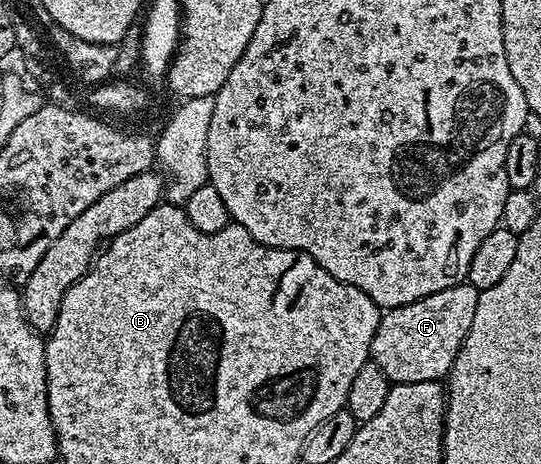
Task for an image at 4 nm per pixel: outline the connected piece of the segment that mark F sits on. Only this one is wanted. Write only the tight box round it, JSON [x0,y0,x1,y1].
[369,282,478,384]

